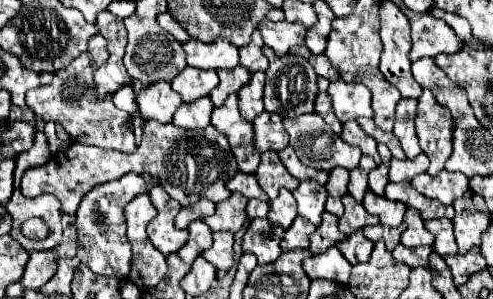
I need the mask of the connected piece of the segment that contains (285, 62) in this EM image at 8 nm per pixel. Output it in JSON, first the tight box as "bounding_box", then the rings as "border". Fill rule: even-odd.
{"bounding_box":[264,46,316,118],"border":[[[264,46],[264,56],[270,60],[266,70],[266,88],[264,88],[264,108],[268,112],[276,112],[282,118],[302,116],[306,112],[314,112],[314,98],[316,98],[316,74],[314,68],[300,56],[276,56],[272,48]]]}

